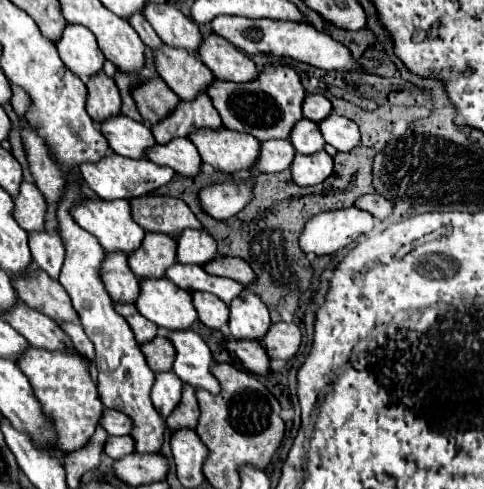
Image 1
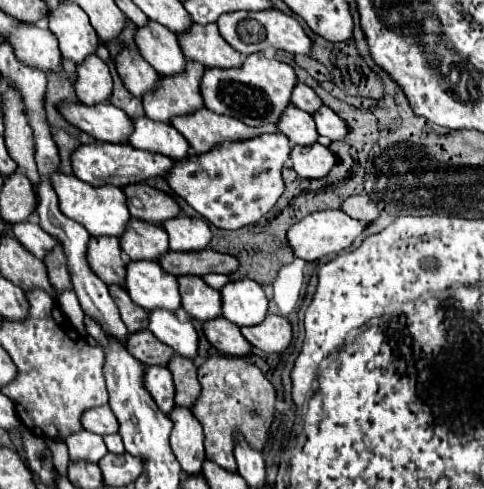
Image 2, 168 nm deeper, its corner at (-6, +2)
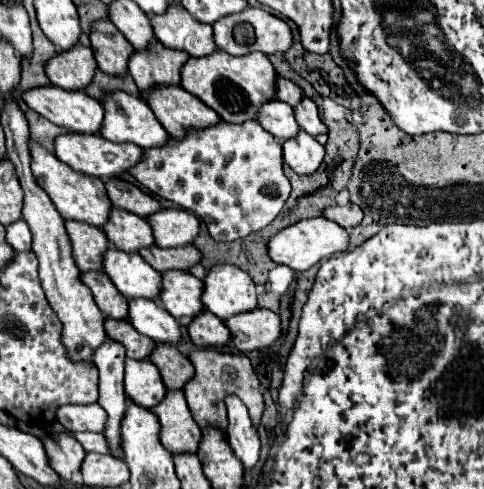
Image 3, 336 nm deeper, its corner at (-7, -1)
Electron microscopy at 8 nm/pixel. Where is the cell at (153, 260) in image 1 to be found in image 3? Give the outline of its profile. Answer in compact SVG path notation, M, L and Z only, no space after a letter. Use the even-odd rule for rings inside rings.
M113 208L107 224L103 226L109 242L123 252L139 252L143 248L155 246L151 226L145 218L139 218L121 208Z

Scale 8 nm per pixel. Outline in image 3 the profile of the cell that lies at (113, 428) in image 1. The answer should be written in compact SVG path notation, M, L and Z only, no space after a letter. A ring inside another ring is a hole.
M99 404L91 406L61 406L57 420L71 432L105 432L107 412Z

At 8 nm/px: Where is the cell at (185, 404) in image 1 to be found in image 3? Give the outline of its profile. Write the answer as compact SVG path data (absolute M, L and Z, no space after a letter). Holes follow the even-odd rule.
M157 344L151 362L159 368L167 390L183 390L185 382L189 382L195 372L191 360L171 344Z

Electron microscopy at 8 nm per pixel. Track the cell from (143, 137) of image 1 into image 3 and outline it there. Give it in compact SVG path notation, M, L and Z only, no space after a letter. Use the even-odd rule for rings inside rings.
M47 86L33 88L21 96L29 108L71 132L99 134L99 128L103 126L103 104L85 92L69 92L57 86Z

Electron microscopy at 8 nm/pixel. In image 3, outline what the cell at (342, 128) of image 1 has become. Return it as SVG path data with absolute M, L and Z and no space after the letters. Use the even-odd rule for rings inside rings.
M303 98L299 106L295 106L295 118L299 122L299 126L311 134L311 136L317 136L317 134L327 134L327 126L319 114L319 108L313 100L309 98Z

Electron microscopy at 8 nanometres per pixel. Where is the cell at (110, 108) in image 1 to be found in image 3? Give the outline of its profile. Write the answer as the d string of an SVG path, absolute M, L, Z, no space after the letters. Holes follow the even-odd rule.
M77 44L71 50L59 52L47 62L49 80L63 90L85 90L97 72L97 60L93 50Z

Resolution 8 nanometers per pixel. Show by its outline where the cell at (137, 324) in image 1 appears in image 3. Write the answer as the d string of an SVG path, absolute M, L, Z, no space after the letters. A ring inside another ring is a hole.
M83 272L83 284L87 284L95 296L95 304L101 308L103 316L115 320L127 320L127 298L107 280L105 272Z

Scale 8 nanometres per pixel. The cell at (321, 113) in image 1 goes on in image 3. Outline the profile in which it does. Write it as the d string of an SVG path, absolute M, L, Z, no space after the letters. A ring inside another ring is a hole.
M279 76L279 80L277 80L277 100L285 102L289 106L295 106L295 104L299 104L301 98L303 98L303 90L297 84L293 84L291 80L285 80L285 78Z

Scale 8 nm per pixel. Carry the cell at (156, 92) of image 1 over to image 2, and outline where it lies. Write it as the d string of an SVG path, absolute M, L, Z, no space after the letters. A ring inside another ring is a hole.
M122 47L120 53L116 55L116 71L124 83L124 87L136 95L142 97L148 91L154 91L160 77L158 73L142 59L142 55L138 53L138 49L130 49L130 47Z

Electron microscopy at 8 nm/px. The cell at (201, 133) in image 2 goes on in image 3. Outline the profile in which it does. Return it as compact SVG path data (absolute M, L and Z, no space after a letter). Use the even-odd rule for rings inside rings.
M157 86L145 96L145 102L163 128L177 140L183 140L189 130L203 130L221 122L215 110L207 108L207 104L181 86Z

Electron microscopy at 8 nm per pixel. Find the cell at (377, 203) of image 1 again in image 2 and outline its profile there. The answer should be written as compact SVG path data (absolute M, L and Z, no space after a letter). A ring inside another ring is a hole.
M364 193L362 195L354 195L354 197L348 197L342 207L340 207L346 215L350 215L352 219L358 219L362 223L372 223L376 217L378 217L378 209L374 205L374 201L370 201L370 197L366 197Z

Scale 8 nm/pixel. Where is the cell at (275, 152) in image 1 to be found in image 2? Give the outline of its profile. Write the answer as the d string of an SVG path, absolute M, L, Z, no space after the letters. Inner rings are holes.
M262 133L244 141L226 141L194 161L180 159L164 173L170 189L218 229L236 231L266 215L284 191L282 167L290 157L290 141L282 133Z

